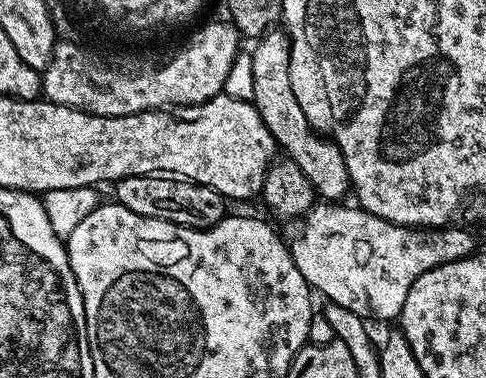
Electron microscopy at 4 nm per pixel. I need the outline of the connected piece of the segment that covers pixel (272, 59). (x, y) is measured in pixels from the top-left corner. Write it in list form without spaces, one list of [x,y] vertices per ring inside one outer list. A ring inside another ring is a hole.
[[[284,29],[268,30],[261,38],[252,43],[251,72],[255,80],[252,103],[257,107],[263,124],[277,141],[278,147],[307,176],[313,185],[318,199],[329,204],[337,204],[346,193],[350,193],[347,164],[339,152],[339,148],[328,137],[322,136],[313,129],[313,125],[303,116],[303,108],[299,108],[299,100],[295,100],[295,92],[291,92],[291,72],[289,71],[289,36]]]

